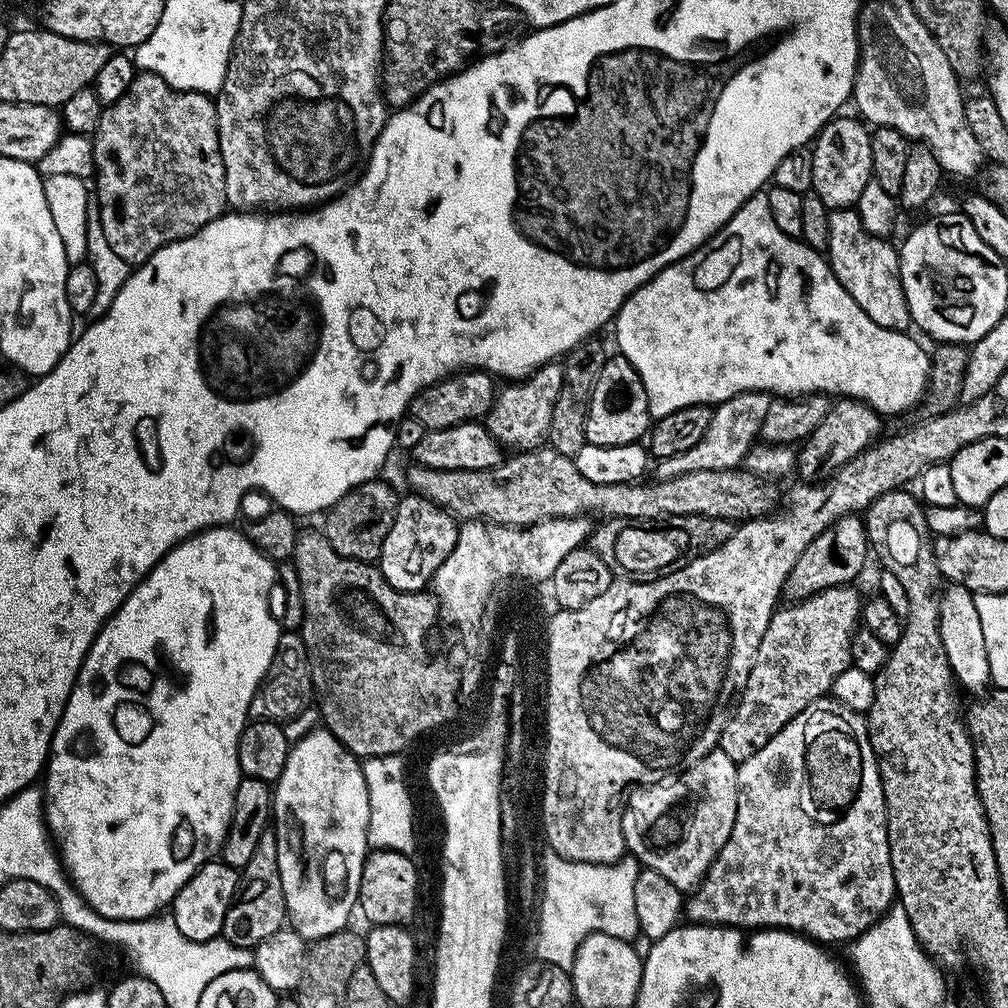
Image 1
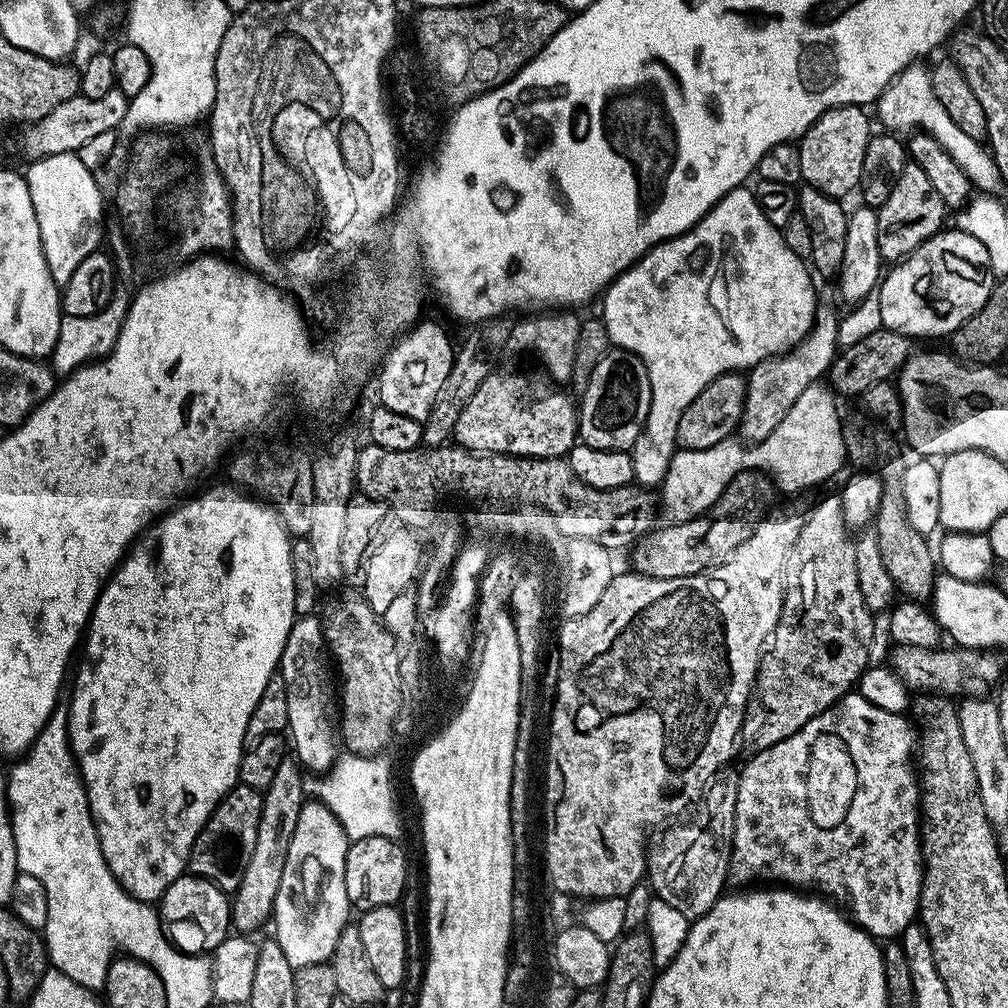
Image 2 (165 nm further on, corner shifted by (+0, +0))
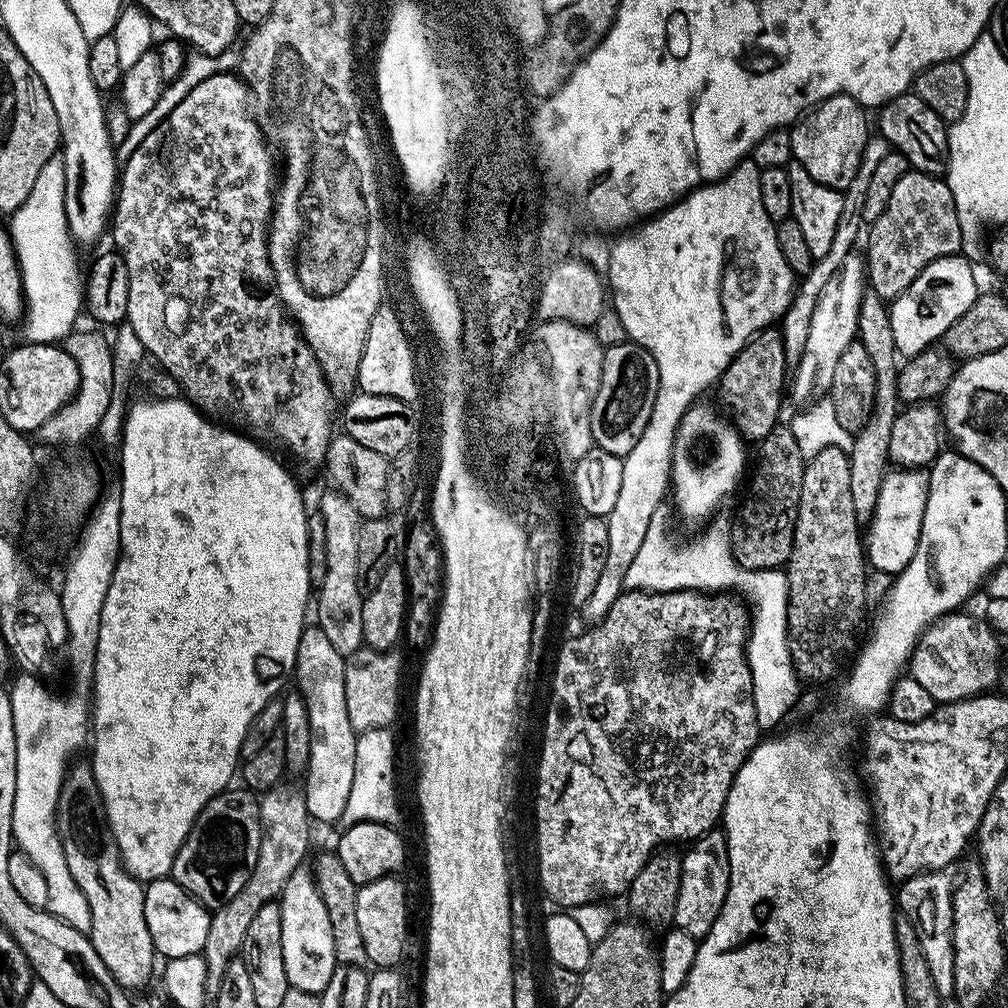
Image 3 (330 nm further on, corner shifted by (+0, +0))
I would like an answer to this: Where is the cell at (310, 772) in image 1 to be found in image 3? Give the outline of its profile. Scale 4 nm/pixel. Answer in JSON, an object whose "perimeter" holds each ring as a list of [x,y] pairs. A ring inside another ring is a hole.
{"perimeter":[[[297,868],[285,881],[278,897],[282,914],[282,962],[286,962],[286,978],[291,987],[318,994],[326,990],[326,982],[330,982],[330,974],[334,974],[338,961],[326,902],[322,902],[322,894],[318,894],[315,875],[306,869]]]}

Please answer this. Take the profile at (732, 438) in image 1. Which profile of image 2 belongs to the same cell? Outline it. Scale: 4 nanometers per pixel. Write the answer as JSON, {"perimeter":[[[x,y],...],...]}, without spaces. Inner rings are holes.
{"perimeter":[[[821,287],[817,293],[815,322],[803,342],[781,356],[768,357],[749,371],[744,413],[738,429],[739,435],[744,435],[749,440],[749,445],[757,446],[768,438],[789,413],[794,402],[801,397],[802,392],[809,385],[817,383],[831,368],[840,348],[840,314],[836,312],[836,300],[838,301],[838,294],[835,289]]]}

